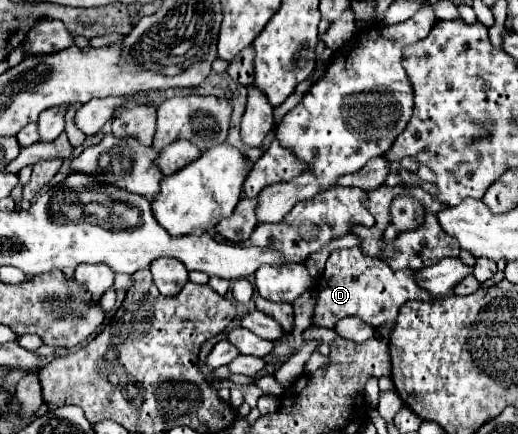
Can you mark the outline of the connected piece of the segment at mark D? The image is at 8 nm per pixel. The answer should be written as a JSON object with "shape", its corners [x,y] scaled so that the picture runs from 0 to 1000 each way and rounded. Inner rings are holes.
{"shape":[[[693,569],[643,578],[631,597],[624,634],[612,643],[612,666],[616,671],[612,671],[604,749],[635,758],[643,758],[647,744],[666,730],[693,730],[728,758],[743,740],[759,744],[766,735],[770,707],[782,694],[836,689],[828,671],[813,666],[801,652],[797,624],[759,624],[747,606],[724,592],[705,592],[693,578]]]}

